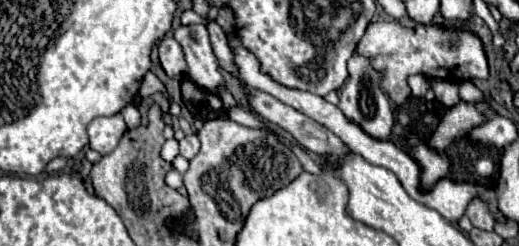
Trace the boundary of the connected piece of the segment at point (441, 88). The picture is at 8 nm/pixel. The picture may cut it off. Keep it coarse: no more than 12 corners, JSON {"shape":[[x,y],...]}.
{"shape":[[432,80],[436,100],[444,106],[458,102],[458,84]]}

